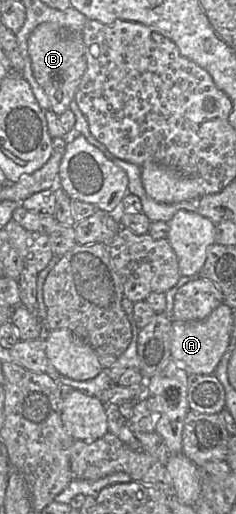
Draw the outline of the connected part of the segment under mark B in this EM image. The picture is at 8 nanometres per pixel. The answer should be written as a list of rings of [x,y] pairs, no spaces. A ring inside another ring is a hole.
[[[42,23],[29,36],[28,53],[34,77],[48,96],[51,110],[58,116],[61,115],[75,99],[76,91],[86,72],[82,32],[65,29],[54,23]]]

